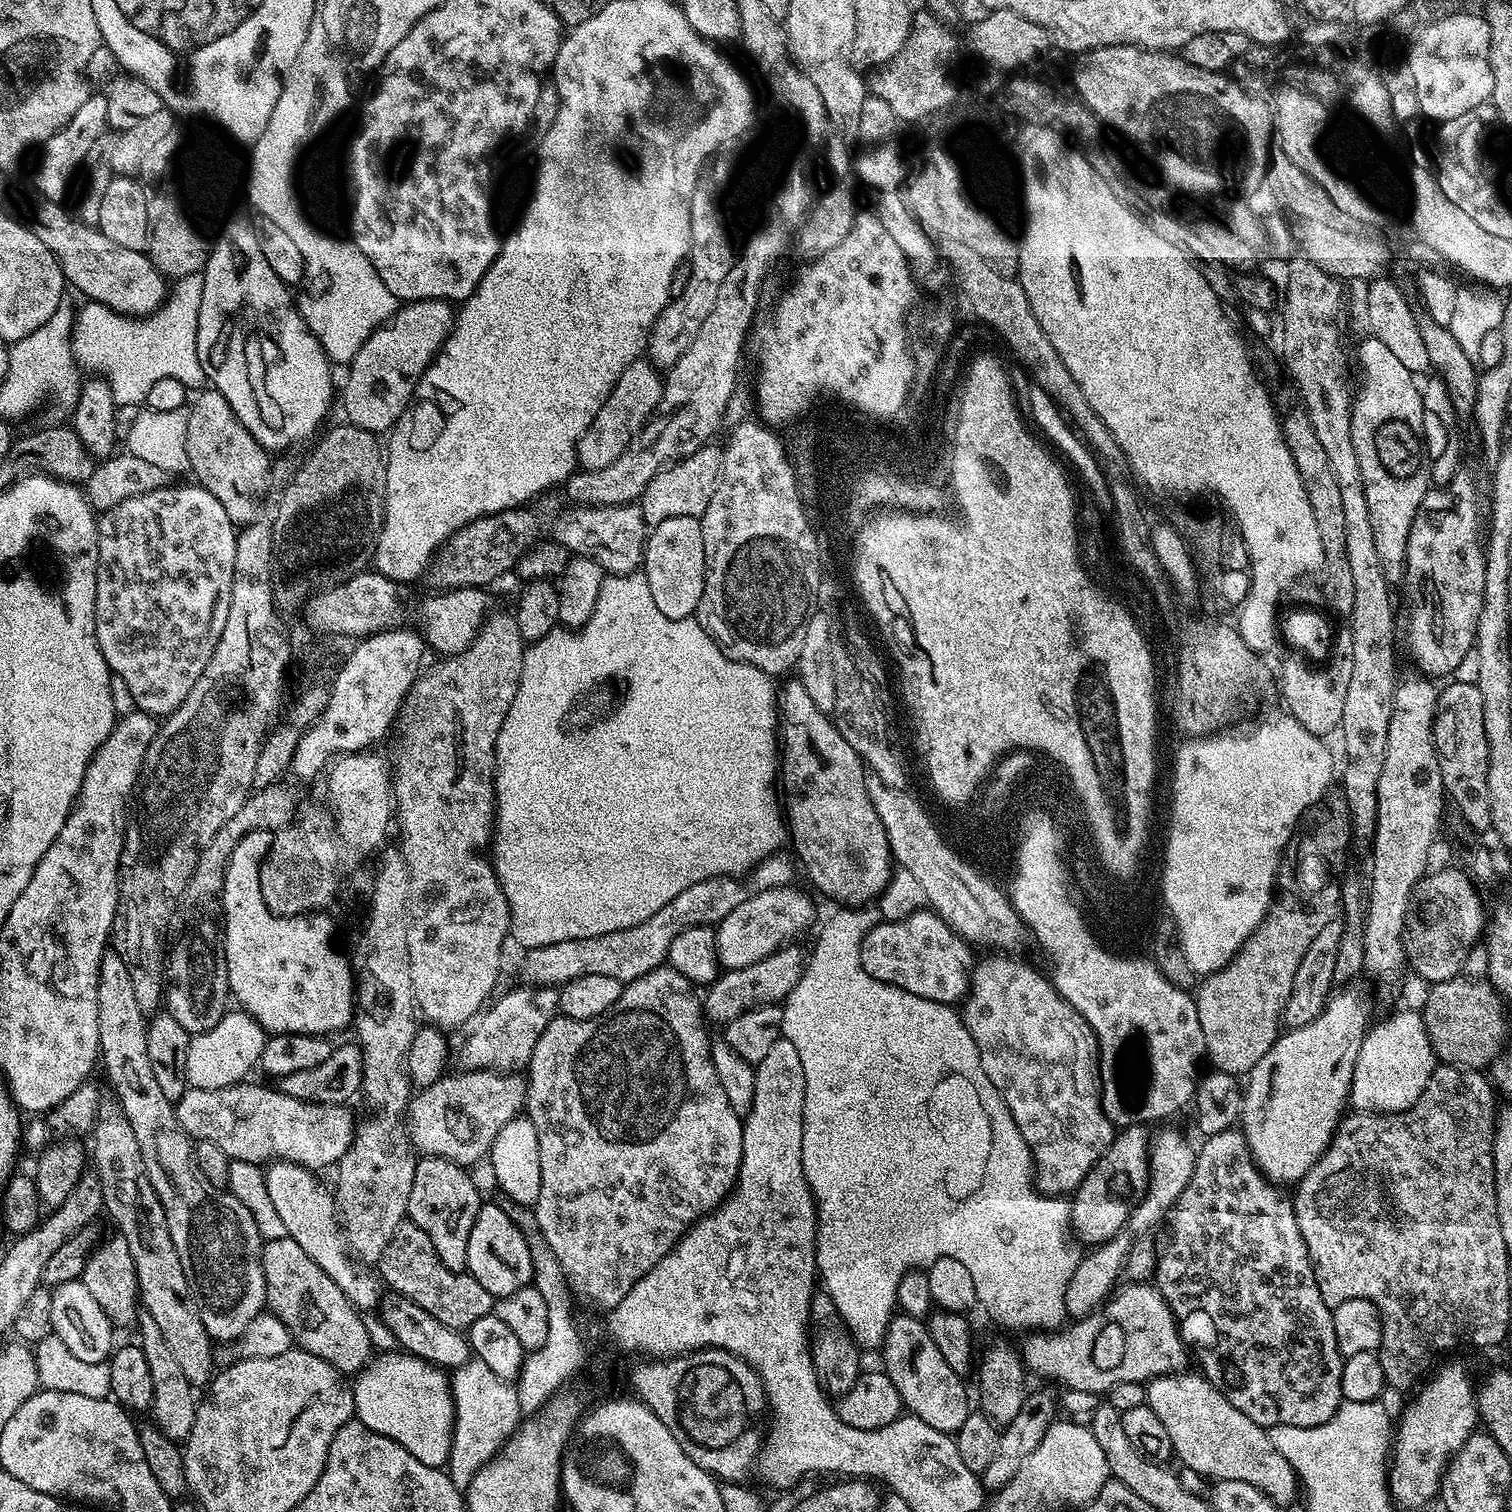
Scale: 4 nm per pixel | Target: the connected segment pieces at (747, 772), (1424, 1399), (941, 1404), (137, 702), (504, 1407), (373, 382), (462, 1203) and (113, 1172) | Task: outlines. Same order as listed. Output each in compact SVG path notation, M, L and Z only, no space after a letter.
M633 570L627 574L608 574L605 575L601 583L601 589L598 590L598 598L594 603L593 612L590 614L586 623L573 630L565 626L556 626L551 632L540 637L539 640L531 643L524 651L522 672L528 672L528 688L518 682L518 690L514 694L514 702L502 722L502 730L498 730L496 741L496 771L494 773L494 783L496 786L496 815L494 817L494 831L490 845L490 859L492 868L496 871L496 877L500 880L502 890L506 894L506 902L510 906L512 915L512 926L510 929L511 939L524 944L525 949L541 948L550 946L558 942L566 942L576 938L594 938L598 934L610 934L614 930L626 930L626 926L638 926L638 922L646 922L670 898L675 898L677 894L682 894L686 886L694 886L694 882L709 880L715 876L734 876L743 877L751 873L756 865L763 862L767 856L777 855L780 848L786 844L786 816L782 811L781 801L778 799L778 792L772 789L772 783L775 785L778 780L778 688L774 683L773 677L768 673L758 670L754 666L744 664L740 660L731 660L728 656L725 660L720 660L720 712L712 712L712 708L700 708L700 704L708 704L708 700L700 700L696 696L696 652L676 652L676 640L704 640L706 630L695 618L687 620L671 620L666 618L658 610L654 603L654 594L650 594L650 586L646 582L643 571Z
M1446 1365L1422 1388L1412 1401L1407 1401L1395 1425L1390 1449L1388 1490L1393 1501L1404 1508L1424 1508L1431 1500L1437 1499L1448 1463L1478 1428L1478 1388L1474 1380L1472 1384L1471 1374L1462 1365Z
M893 1315L884 1335L883 1352L882 1371L890 1378L890 1382L894 1382L901 1405L911 1415L926 1422L926 1426L934 1426L934 1430L949 1434L959 1432L970 1411L968 1388L964 1385L967 1383L965 1377L950 1370L946 1358L942 1358L938 1346L934 1346L934 1338L930 1338L927 1323L915 1320L912 1316Z
M195 482L184 484L181 488L169 486L167 488L159 488L150 494L142 494L138 498L126 498L126 502L118 502L118 506L114 506L109 512L103 513L98 520L98 574L96 575L96 637L98 638L98 646L102 650L102 658L106 658L108 670L113 676L122 678L122 682L126 682L126 686L132 695L133 705L139 711L147 712L153 718L167 718L176 708L182 706L183 699L186 698L190 690L194 687L194 682L201 678L203 671L210 662L210 658L214 654L214 650L218 646L218 640L222 638L222 630L226 630L226 614L230 614L230 586L234 586L234 554L236 553L236 537L238 535L237 525L230 522L230 514L226 514L226 509L222 507L222 502L218 502L218 498L214 498L214 494L210 494L210 490L200 487Z
M470 1358L462 1367L451 1373L452 1400L456 1403L456 1422L452 1432L450 1458L446 1465L448 1477L454 1486L466 1490L478 1474L480 1467L504 1447L504 1441L520 1427L520 1411L517 1385L498 1378L486 1362Z
M413 300L397 307L396 312L384 324L379 324L366 342L354 354L352 363L347 365L348 377L344 380L344 412L347 423L354 424L377 434L391 430L398 422L400 415L408 409L412 397L416 394L416 383L431 364L435 356L440 354L445 340L452 334L454 308L447 300Z
M424 1156L416 1161L414 1186L410 1186L410 1202L407 1219L413 1220L418 1230L424 1231L434 1242L442 1266L455 1272L463 1272L466 1262L466 1242L470 1242L470 1230L474 1230L474 1218L482 1203L480 1192L468 1177L469 1169L455 1160L444 1160L441 1156Z
M111 1103L100 1106L90 1133L90 1160L96 1163L94 1172L102 1186L103 1211L106 1216L108 1212L109 1218L116 1223L115 1231L126 1238L126 1246L130 1246L130 1258L134 1258L140 1287L138 1300L143 1311L148 1312L150 1318L154 1318L154 1326L162 1330L162 1338L166 1346L170 1346L170 1354L174 1354L182 1374L186 1374L193 1389L200 1390L214 1375L214 1341L206 1326L202 1326L198 1306L190 1294L178 1250L174 1250L174 1238L170 1238L170 1230L166 1226L162 1202L158 1194L154 1194L154 1186L150 1186L150 1178L146 1174L146 1162L142 1162L138 1138L134 1138L134 1130L130 1130L130 1122L121 1112L119 1103Z

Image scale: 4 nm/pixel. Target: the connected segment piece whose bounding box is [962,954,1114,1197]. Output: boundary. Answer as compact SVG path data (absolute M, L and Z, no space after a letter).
M992 955L996 956L986 957L981 964L979 961L972 969L968 995L962 1001L962 1019L978 1046L982 1058L982 1070L986 1070L986 1078L990 1078L990 1082L994 1082L994 1090L998 1090L1002 1094L1002 1098L1030 1150L1034 1165L1034 1187L1036 1191L1043 1192L1045 1196L1063 1197L1065 1194L1075 1193L1080 1183L1086 1178L1088 1171L1100 1161L1102 1154L1111 1146L1114 1139L1113 1121L1110 1119L1109 1113L1107 1116L1104 1113L1103 1106L1100 1105L1100 1068L1102 1069L1100 1047L1096 1044L1096 1035L1092 1027L1086 1022L1086 1018L1082 1018L1082 1014L1078 1010L1074 1010L1060 997L1058 990L1045 973L1043 976L1042 973L1035 972L1034 969L1023 964L1022 961L1011 960L1008 957L1011 955Z

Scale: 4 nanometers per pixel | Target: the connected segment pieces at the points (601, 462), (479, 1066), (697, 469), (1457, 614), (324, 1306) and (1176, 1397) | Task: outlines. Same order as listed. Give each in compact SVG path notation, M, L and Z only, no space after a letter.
M647 358L630 362L630 366L622 370L614 390L610 390L610 394L602 402L602 410L598 410L594 422L590 422L590 426L576 444L576 459L579 467L597 472L610 466L610 462L620 457L622 450L630 446L632 439L652 419L663 396L664 376L658 371L656 365Z
M519 987L506 993L500 1001L497 999L475 1021L476 1029L469 1034L460 1052L461 1069L505 1074L516 1074L527 1069L530 1054L534 1054L534 1046L542 1030L546 1030L546 1026L550 1026L550 1022L560 1012L560 993L556 988Z
M709 442L679 462L673 462L660 469L638 501L645 525L661 524L666 522L666 518L703 516L706 506L710 506L710 498L714 498L714 490L720 485L720 471L724 465L723 451L719 447L716 449L714 445L715 443Z
M1467 466L1457 468L1448 483L1429 487L1422 498L1422 506L1418 506L1418 514L1414 514L1402 581L1402 587L1408 591L1408 656L1429 678L1450 675L1467 656L1469 659L1473 655L1486 583L1485 532L1486 504L1483 499L1480 501L1476 476Z
M284 1242L281 1248L275 1248L265 1243L260 1261L266 1278L267 1307L290 1329L295 1329L296 1324L304 1324L303 1351L330 1362L330 1366L342 1374L355 1374L372 1359L372 1336L360 1317L363 1315L344 1299L338 1282L334 1282L302 1246Z
M1188 1375L1157 1376L1146 1388L1146 1403L1154 1410L1154 1414L1158 1414L1162 1426L1166 1426L1175 1459L1180 1459L1190 1471L1197 1472L1200 1476L1209 1476L1209 1481L1250 1482L1250 1486L1262 1490L1262 1494L1266 1494L1278 1506L1294 1503L1296 1492L1298 1496L1298 1477L1290 1462L1286 1462L1286 1458L1274 1450L1271 1435L1250 1422L1250 1418L1246 1418L1246 1414L1234 1407L1203 1375Z

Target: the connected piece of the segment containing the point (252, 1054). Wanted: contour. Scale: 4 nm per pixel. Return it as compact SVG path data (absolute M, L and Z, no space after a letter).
M243 1010L225 1011L224 1016L218 1022L218 1026L214 1026L205 1032L198 1032L192 1036L190 1042L190 1050L186 1053L186 1078L189 1085L198 1090L222 1090L231 1084L239 1084L245 1079L244 1076L251 1068L255 1069L260 1063L260 1055L264 1049L264 1041L266 1033L264 1027L257 1022L253 1016L248 1015Z

